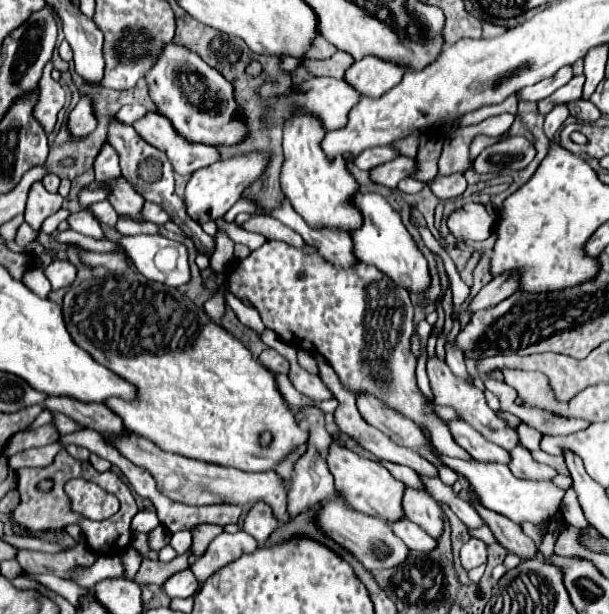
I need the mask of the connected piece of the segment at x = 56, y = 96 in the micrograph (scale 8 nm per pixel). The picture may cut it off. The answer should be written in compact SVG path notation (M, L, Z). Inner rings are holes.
M46 63L42 77L40 77L40 95L32 113L34 119L44 127L46 135L54 131L56 115L66 103L66 89L50 77L50 71L52 71L52 63Z

